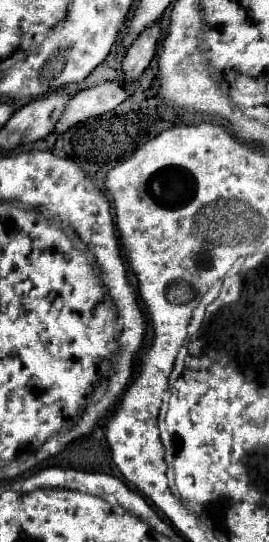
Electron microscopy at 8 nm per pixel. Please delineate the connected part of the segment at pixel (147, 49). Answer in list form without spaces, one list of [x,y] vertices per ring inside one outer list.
[[[159,22],[147,26],[147,30],[143,30],[139,34],[139,38],[131,44],[131,48],[127,50],[125,60],[123,60],[125,80],[139,78],[139,74],[149,66],[149,62],[155,56],[159,38],[161,38],[161,26],[159,26]]]

